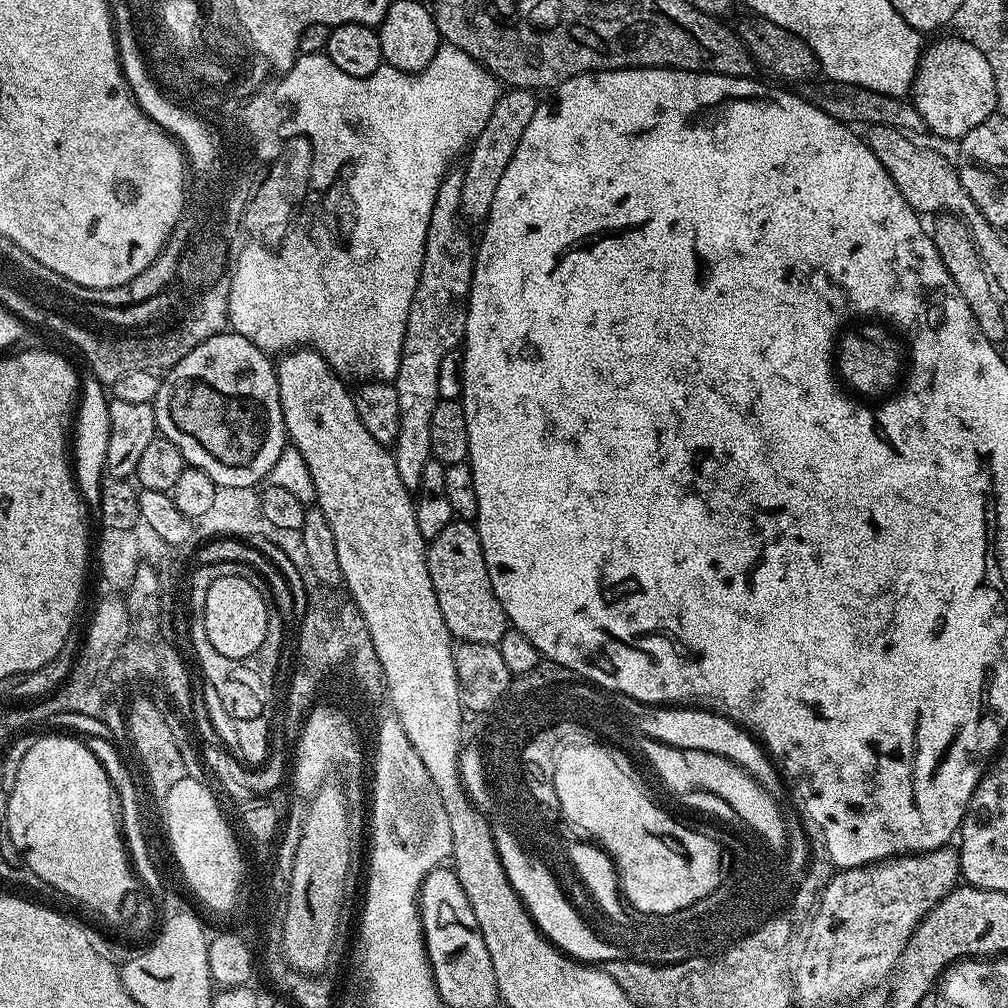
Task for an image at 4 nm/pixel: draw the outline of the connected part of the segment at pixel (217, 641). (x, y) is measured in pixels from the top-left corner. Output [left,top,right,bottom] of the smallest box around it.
[203,580,266,662]

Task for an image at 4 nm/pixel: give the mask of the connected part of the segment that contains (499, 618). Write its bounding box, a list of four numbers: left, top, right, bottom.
[427,518,510,645]

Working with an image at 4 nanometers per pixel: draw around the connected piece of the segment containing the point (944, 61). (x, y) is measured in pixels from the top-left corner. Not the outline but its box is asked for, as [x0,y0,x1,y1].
[910,38,997,142]

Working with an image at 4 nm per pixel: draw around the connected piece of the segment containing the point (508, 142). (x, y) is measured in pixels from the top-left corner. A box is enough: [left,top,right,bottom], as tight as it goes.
[460,88,538,221]

